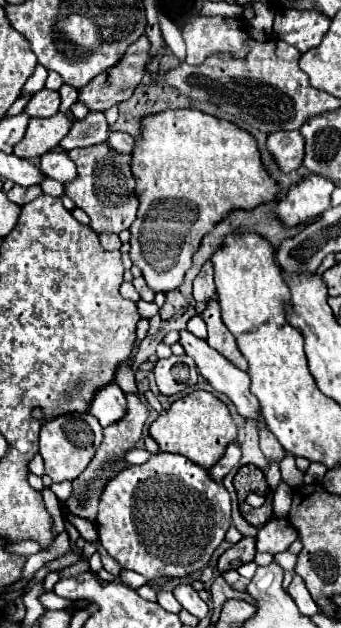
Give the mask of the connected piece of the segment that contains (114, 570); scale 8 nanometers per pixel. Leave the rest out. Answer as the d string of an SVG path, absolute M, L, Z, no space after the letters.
M98 544L98 552L102 554L102 564L104 564L104 568L106 568L110 574L118 576L118 572L122 570L122 568L120 568L120 564L118 564L118 562L116 562L112 556L108 556L108 554L106 554L106 552L100 548L100 544Z

